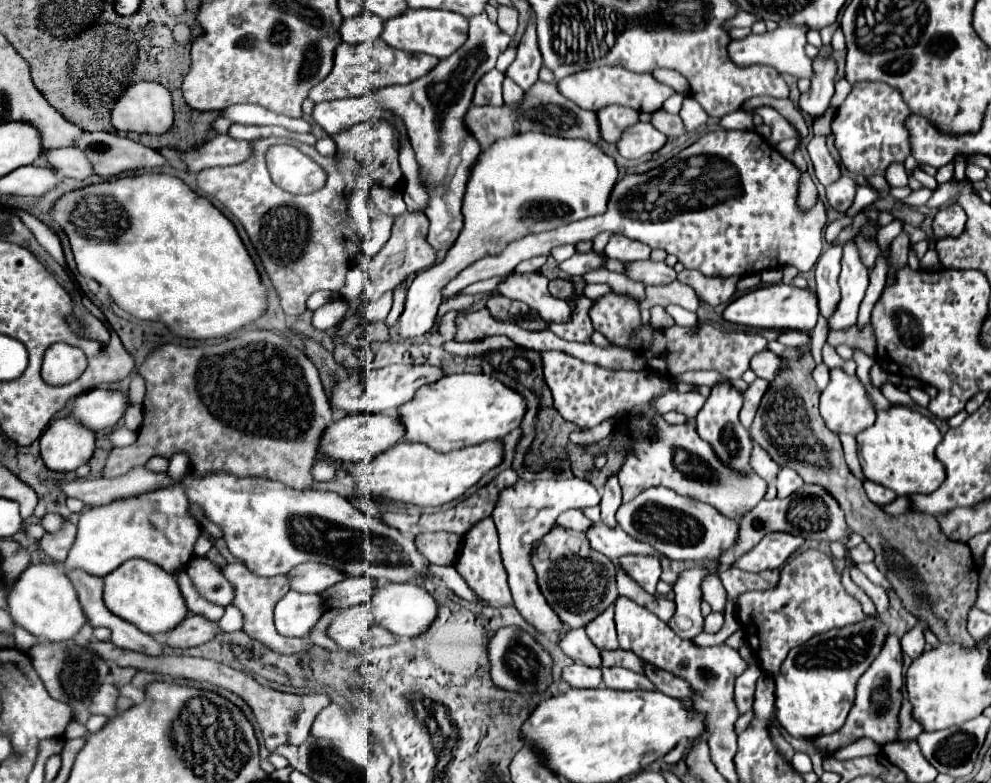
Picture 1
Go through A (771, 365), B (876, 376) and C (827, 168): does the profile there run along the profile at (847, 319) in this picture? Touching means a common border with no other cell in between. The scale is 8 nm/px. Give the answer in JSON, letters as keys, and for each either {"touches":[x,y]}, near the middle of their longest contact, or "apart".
{"A":"apart","B":"apart","C":"apart"}

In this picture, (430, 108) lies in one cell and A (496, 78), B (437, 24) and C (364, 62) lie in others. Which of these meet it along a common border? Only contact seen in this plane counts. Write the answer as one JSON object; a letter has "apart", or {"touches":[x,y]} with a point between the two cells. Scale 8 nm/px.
{"A":{"touches":[477,81]},"B":{"touches":[462,44]},"C":{"touches":[405,83]}}

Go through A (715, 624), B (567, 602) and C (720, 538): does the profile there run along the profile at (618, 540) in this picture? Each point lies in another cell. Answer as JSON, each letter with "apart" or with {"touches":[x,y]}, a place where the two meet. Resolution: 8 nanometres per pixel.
{"A":"apart","B":{"touches":[596,550]},"C":{"touches":[637,539]}}

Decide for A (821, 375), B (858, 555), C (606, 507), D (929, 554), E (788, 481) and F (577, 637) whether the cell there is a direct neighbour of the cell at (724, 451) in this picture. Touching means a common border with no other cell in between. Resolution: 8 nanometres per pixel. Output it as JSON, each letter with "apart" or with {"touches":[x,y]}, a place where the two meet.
{"A":"apart","B":"apart","C":"apart","D":{"touches":[750,436]},"E":"apart","F":"apart"}

